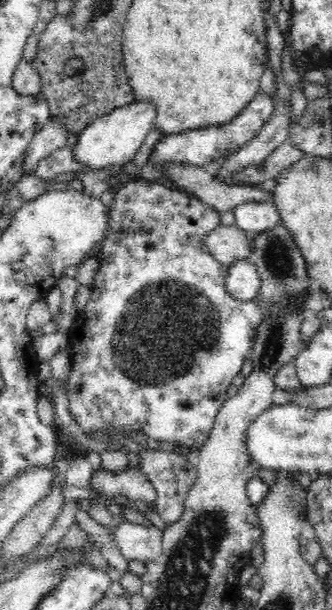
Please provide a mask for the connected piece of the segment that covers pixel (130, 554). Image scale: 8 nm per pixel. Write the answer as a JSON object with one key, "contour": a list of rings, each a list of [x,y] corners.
{"contour":[[[122,519],[116,522],[112,534],[122,556],[128,561],[148,564],[162,556],[163,531],[154,525],[145,527]]]}

